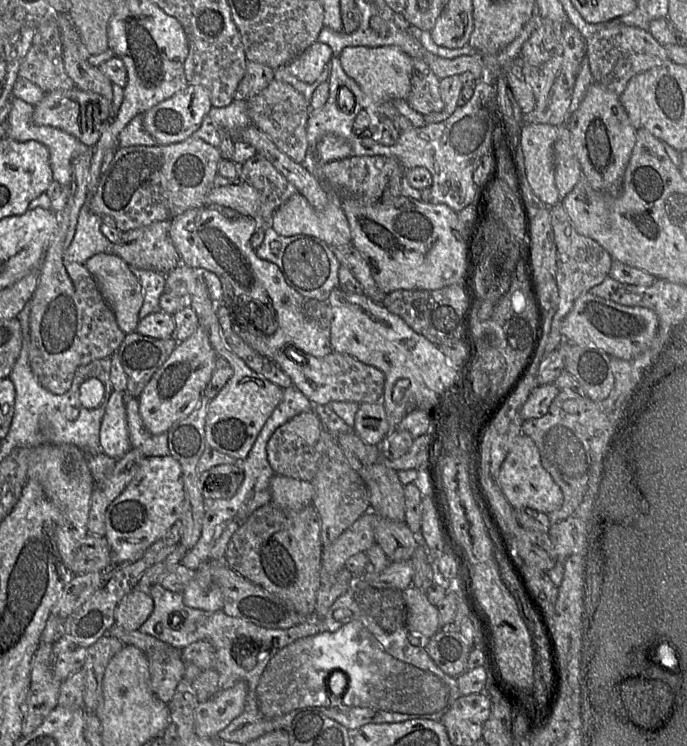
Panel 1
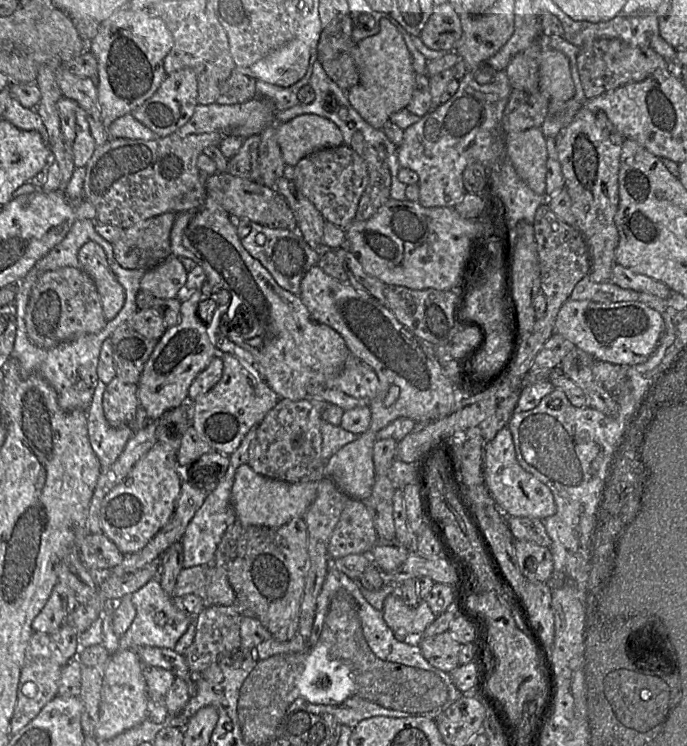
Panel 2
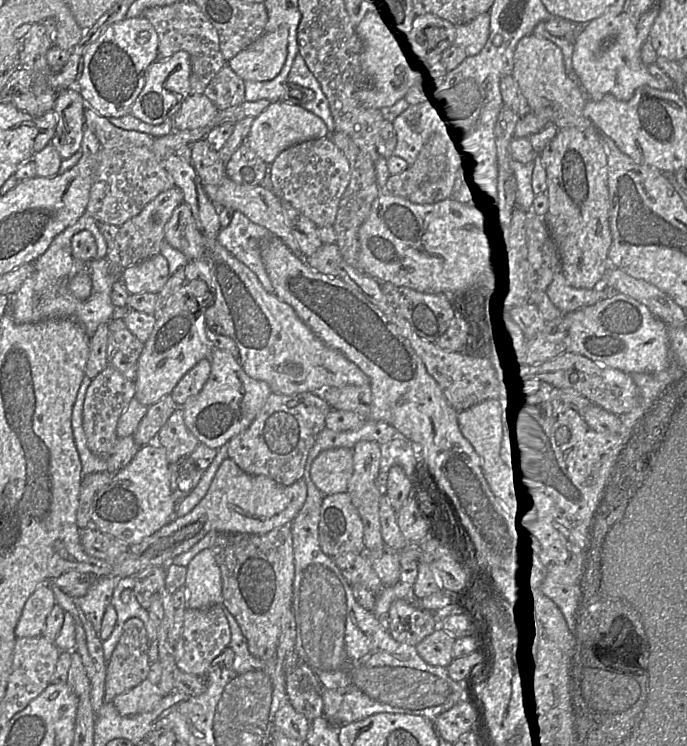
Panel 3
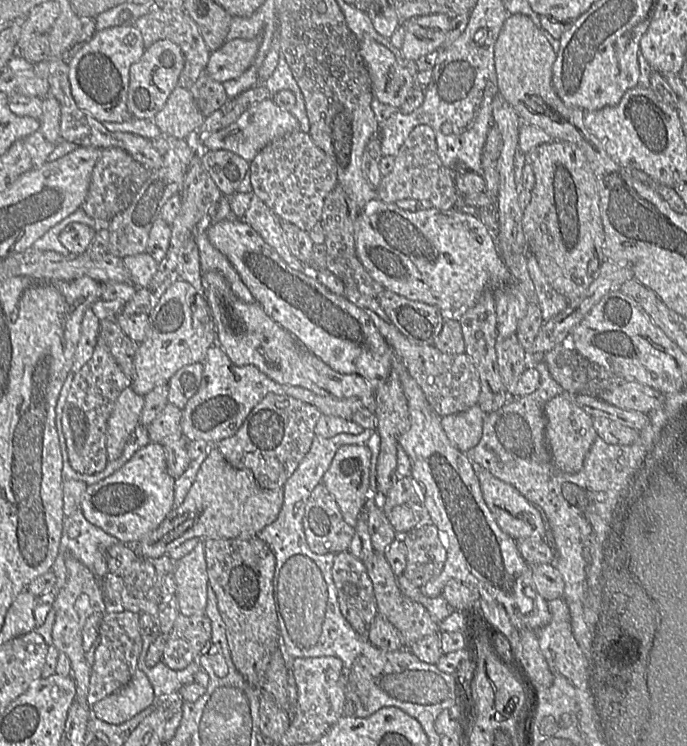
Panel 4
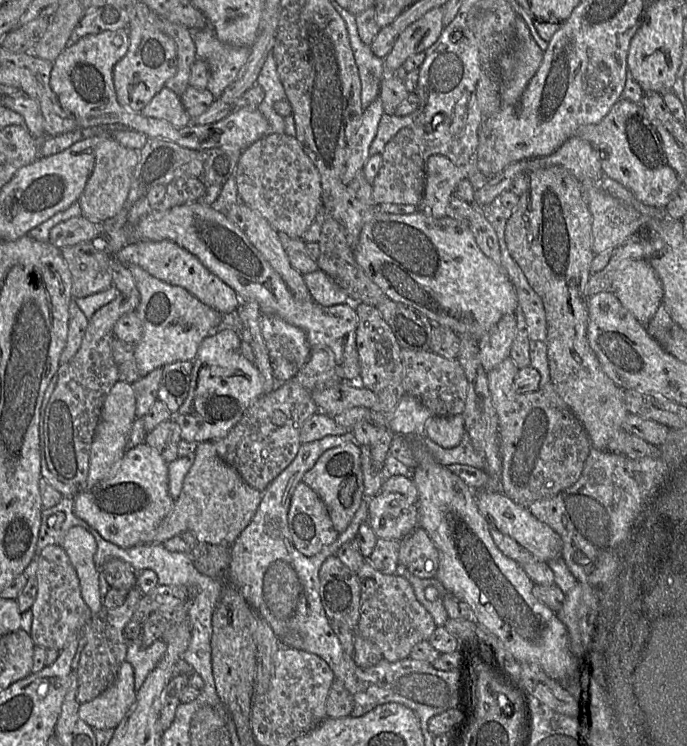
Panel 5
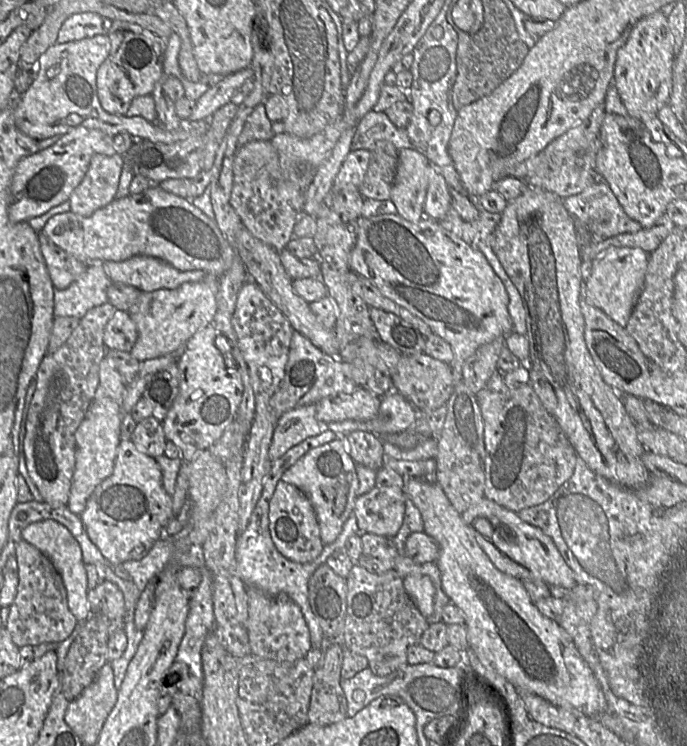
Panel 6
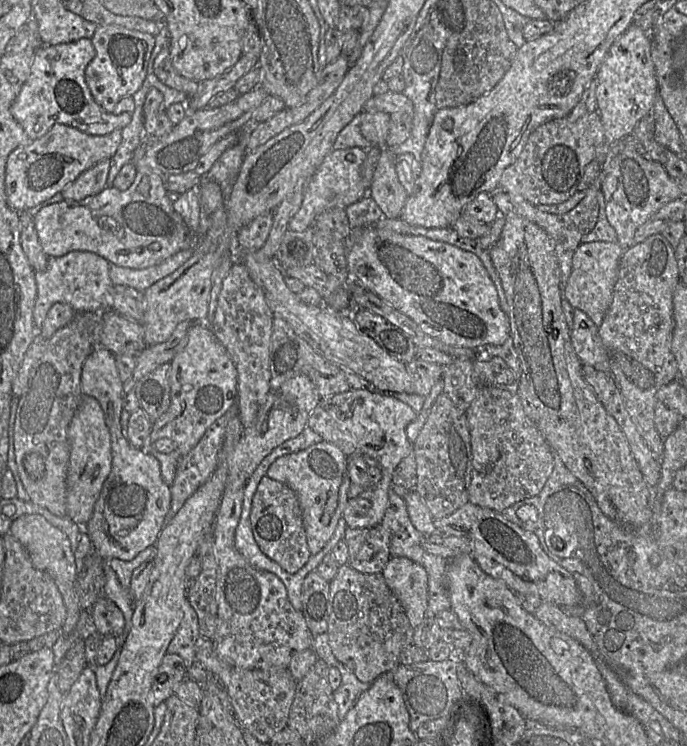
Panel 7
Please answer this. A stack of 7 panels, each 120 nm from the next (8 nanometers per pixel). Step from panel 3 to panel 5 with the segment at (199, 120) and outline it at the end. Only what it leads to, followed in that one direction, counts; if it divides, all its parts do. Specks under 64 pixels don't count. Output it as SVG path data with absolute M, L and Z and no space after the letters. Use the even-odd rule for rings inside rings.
M163 88L139 114L144 118L164 122L176 129L193 124L193 120L182 105L180 96L167 88Z

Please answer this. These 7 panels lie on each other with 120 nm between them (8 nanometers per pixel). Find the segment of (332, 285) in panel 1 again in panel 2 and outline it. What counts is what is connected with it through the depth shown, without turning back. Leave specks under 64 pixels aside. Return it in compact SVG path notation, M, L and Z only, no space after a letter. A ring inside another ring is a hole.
M252 221L248 222L252 230L247 237L240 238L243 247L269 271L281 288L299 295L301 281L313 266L317 266L321 251L311 248L297 230L270 228Z

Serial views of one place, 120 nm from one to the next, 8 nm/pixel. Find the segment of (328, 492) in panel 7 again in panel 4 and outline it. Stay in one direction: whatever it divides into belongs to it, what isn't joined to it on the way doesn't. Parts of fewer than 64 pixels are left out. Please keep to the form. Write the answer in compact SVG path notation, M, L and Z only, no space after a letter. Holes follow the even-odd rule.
M344 445L336 452L321 481L335 498L344 521L354 528L364 512L364 506L370 495L371 456L371 451L366 445Z

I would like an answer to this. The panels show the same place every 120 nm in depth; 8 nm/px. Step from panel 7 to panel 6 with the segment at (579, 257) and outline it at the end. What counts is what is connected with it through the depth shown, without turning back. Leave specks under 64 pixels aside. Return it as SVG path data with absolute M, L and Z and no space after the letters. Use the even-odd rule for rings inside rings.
M609 247L594 258L589 278L584 282L584 299L625 327L643 288L648 253L640 248Z

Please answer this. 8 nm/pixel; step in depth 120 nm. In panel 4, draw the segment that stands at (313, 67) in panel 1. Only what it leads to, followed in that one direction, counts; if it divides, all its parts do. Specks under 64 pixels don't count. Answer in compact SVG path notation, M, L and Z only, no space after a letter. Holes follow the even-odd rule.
M236 39L226 41L221 48L211 52L205 74L211 79L221 83L237 79L252 66L259 48L259 40Z

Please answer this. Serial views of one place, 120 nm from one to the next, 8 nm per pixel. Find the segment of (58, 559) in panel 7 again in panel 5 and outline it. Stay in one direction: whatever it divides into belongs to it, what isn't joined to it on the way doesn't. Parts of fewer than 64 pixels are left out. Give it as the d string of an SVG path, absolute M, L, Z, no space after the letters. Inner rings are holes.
M75 526L65 533L60 546L75 569L81 596L94 616L103 609L100 589L101 570L94 562L97 541L89 531Z

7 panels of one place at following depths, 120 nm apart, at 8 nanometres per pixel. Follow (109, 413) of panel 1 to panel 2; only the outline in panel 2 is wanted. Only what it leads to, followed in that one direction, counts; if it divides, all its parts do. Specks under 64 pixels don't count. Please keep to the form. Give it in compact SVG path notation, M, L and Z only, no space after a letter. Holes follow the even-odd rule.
M98 381L87 411L89 442L99 459L101 470L111 467L123 453L135 431L130 425L113 427L105 418L102 398L106 385Z

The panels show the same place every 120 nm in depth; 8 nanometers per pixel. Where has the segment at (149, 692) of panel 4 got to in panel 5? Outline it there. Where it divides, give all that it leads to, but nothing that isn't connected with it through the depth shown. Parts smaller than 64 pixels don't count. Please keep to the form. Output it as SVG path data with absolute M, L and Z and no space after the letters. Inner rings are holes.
M125 661L108 689L80 705L79 717L94 730L115 729L132 710L138 690L134 669Z

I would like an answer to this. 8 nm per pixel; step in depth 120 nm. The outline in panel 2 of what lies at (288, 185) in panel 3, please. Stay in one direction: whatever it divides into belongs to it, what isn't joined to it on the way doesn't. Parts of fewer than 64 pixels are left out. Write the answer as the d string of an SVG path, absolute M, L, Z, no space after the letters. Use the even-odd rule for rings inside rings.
M344 144L315 151L294 166L285 165L284 176L293 181L297 190L314 204L325 221L343 229L354 222L359 201L368 184L365 161Z

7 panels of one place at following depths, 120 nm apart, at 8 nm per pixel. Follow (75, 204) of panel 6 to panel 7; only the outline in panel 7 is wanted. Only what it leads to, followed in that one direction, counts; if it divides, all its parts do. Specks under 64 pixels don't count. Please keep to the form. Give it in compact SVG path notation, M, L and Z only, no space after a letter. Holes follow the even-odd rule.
M104 160L83 172L61 193L65 200L80 201L96 195L107 187L110 160Z

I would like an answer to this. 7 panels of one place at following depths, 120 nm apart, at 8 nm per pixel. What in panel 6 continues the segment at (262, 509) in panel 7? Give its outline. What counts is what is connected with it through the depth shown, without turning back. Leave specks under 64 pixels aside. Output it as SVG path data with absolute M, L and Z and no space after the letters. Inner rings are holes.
M280 481L269 502L269 531L277 550L287 559L304 564L316 559L324 549L315 510L305 493Z

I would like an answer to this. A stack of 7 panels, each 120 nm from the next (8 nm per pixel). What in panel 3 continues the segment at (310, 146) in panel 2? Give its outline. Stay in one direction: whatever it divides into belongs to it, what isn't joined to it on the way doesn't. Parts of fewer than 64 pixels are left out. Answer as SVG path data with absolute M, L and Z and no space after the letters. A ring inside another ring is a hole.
M273 102L254 118L245 143L255 154L270 165L285 149L309 140L330 137L324 121L301 106Z

